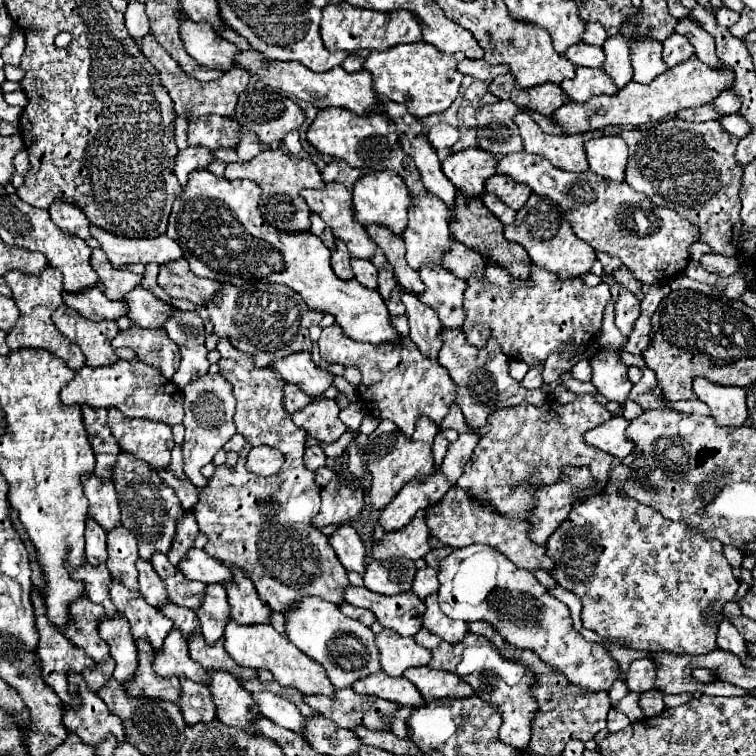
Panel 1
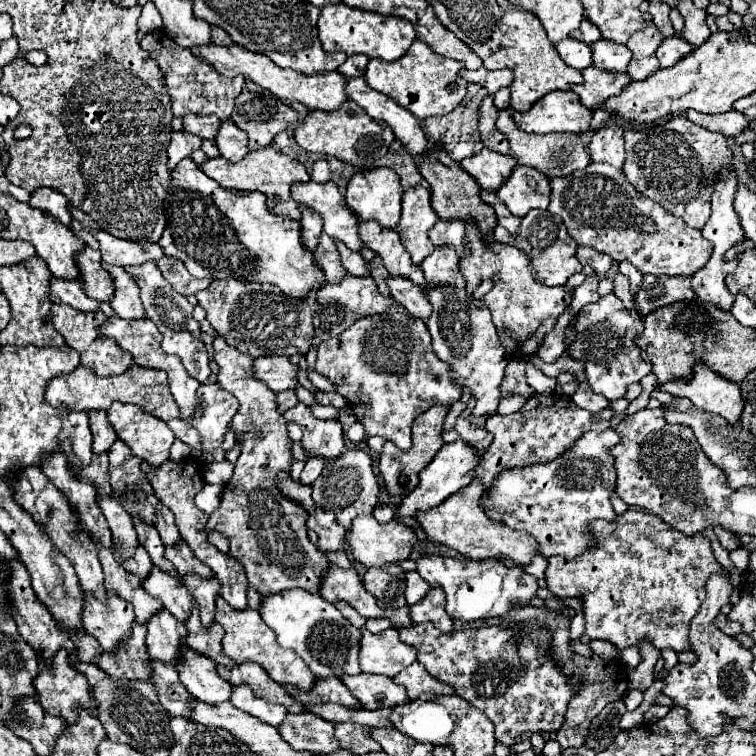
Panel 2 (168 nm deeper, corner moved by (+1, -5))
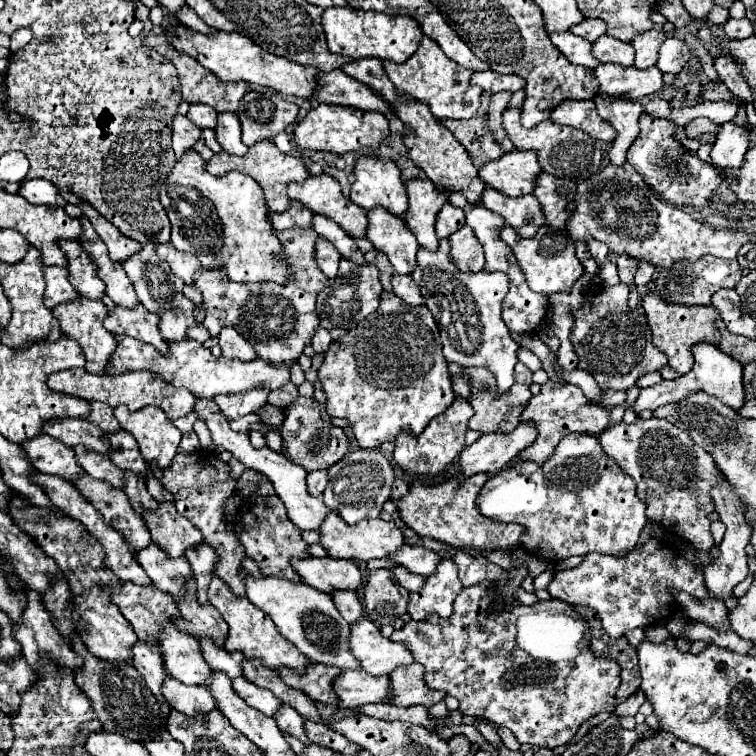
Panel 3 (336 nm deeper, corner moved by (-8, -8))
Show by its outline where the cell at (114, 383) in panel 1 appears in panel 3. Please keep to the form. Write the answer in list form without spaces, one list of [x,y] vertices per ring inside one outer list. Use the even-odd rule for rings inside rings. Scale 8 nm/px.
[[[72,368],[72,370],[62,370],[62,372],[50,374],[48,386],[54,392],[64,392],[64,394],[88,400],[88,402],[94,402],[94,400],[106,402],[112,408],[126,404],[128,410],[132,410],[132,412],[140,410],[144,406],[158,406],[164,410],[164,414],[172,422],[178,418],[184,418],[194,408],[194,394],[190,390],[168,386],[168,382],[160,382],[160,378],[156,378],[156,374],[148,374],[148,372],[126,372],[120,376],[110,376],[110,374],[96,376],[84,368]]]

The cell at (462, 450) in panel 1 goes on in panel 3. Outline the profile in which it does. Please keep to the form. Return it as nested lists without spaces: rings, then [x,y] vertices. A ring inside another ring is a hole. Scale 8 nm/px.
[[[516,364],[514,370],[514,384],[508,392],[500,394],[498,398],[494,398],[494,376],[490,370],[484,368],[466,368],[464,370],[470,378],[470,390],[472,390],[472,400],[470,406],[474,408],[474,416],[468,422],[470,430],[476,430],[480,434],[488,434],[488,432],[502,432],[502,434],[510,434],[516,426],[518,426],[518,416],[524,410],[524,406],[528,404],[528,400],[532,398],[530,394],[530,384],[532,384],[532,372],[524,366],[524,364]]]

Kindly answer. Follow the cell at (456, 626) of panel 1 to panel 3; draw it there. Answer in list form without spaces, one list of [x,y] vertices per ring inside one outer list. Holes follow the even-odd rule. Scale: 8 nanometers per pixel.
[[[442,560],[438,570],[426,580],[426,586],[420,592],[410,594],[408,614],[414,620],[424,620],[430,614],[448,618],[452,614],[452,604],[460,594],[462,584],[458,580],[456,564],[452,560]]]

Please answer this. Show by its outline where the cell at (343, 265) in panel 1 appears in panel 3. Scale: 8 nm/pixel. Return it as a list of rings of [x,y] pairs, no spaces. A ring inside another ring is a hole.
[[[318,238],[318,240],[316,240],[316,262],[318,262],[320,270],[322,270],[328,278],[336,278],[340,258],[342,258],[342,256],[340,256],[338,250],[332,246],[332,242],[328,242],[326,238]]]

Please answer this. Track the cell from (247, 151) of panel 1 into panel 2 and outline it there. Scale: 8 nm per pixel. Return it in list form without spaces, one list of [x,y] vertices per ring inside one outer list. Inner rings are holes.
[[[231,121],[221,123],[221,127],[215,135],[215,145],[217,145],[221,157],[227,161],[239,161],[249,153],[247,135],[243,135],[243,131],[239,131],[239,127],[235,127],[235,123],[231,123]]]

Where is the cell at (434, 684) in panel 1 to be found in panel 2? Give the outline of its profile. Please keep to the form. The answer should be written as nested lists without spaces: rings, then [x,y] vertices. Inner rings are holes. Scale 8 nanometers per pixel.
[[[417,661],[411,663],[409,667],[405,667],[399,675],[393,677],[395,683],[403,685],[407,689],[407,697],[413,701],[417,699],[421,693],[435,693],[435,695],[453,695],[451,687],[447,687],[445,683],[439,683],[437,679],[431,679],[431,675],[425,671],[423,665],[419,665]]]

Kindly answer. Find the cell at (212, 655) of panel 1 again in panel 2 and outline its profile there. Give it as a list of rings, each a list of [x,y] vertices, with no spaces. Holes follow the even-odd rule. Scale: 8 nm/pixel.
[[[193,603],[193,609],[191,609],[191,615],[185,621],[185,627],[187,627],[187,637],[183,639],[183,643],[187,647],[207,655],[215,663],[221,663],[221,665],[227,665],[227,667],[235,665],[235,661],[225,657],[223,651],[221,651],[221,639],[225,635],[223,627],[219,623],[213,623],[211,627],[203,627],[201,621],[199,621],[199,609],[195,607],[195,603]]]

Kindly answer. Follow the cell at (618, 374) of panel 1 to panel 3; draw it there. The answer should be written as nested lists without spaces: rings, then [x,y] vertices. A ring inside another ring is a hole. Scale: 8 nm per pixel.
[[[626,284],[592,288],[580,310],[574,312],[570,342],[578,354],[578,370],[594,376],[602,390],[628,390],[638,378],[668,364],[668,358],[654,348],[650,328],[642,310],[628,306],[630,288]]]

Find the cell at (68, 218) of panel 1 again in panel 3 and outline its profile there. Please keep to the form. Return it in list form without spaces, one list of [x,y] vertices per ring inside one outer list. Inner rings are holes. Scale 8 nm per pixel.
[[[24,180],[20,188],[20,196],[24,196],[30,204],[42,204],[54,208],[64,206],[58,188],[48,180]]]

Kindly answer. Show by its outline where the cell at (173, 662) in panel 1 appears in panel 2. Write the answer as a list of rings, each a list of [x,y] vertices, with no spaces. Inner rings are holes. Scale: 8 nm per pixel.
[[[159,609],[147,623],[147,651],[151,659],[157,659],[161,663],[171,663],[179,659],[181,641],[183,635],[187,635],[187,629],[179,619],[175,619],[169,611]]]

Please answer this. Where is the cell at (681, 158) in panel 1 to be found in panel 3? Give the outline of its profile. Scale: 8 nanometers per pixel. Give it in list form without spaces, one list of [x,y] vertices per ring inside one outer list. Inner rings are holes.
[[[642,112],[640,116],[640,134],[638,138],[634,140],[634,144],[630,146],[628,150],[628,162],[636,168],[636,172],[644,178],[644,182],[654,190],[658,192],[668,204],[674,204],[674,206],[688,206],[688,208],[694,208],[694,210],[702,210],[706,206],[710,206],[710,200],[714,196],[714,192],[720,188],[722,184],[722,174],[720,170],[716,170],[712,164],[704,162],[698,158],[698,154],[694,152],[688,152],[676,138],[674,138],[674,132],[678,132],[682,126],[678,126],[676,122],[670,122],[670,120],[664,120],[664,118],[652,118],[648,116],[646,112]]]

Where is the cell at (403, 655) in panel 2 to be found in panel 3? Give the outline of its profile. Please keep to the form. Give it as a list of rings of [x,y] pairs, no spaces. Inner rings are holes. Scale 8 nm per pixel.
[[[366,618],[352,626],[350,648],[352,654],[362,662],[362,668],[374,676],[392,674],[392,670],[414,662],[404,642],[384,638],[380,630]]]

